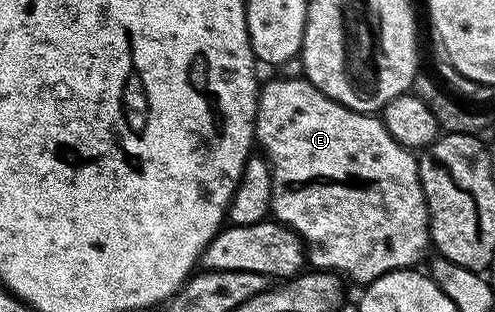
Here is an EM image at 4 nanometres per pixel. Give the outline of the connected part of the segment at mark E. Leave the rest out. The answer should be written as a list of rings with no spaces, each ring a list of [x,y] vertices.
[[[304,76],[295,78],[274,77],[274,82],[269,82],[260,87],[257,95],[257,125],[255,127],[255,142],[263,149],[264,157],[269,160],[269,167],[273,173],[273,208],[272,217],[281,225],[289,227],[301,237],[305,243],[307,262],[312,269],[330,271],[342,279],[350,278],[353,282],[368,284],[374,282],[379,276],[383,276],[392,270],[403,270],[418,265],[417,261],[425,254],[425,249],[430,249],[429,241],[429,209],[425,203],[425,193],[419,180],[417,171],[418,155],[409,147],[399,144],[385,127],[380,117],[372,114],[360,114],[347,109],[343,104],[331,100],[319,88],[315,88],[309,79]]]

